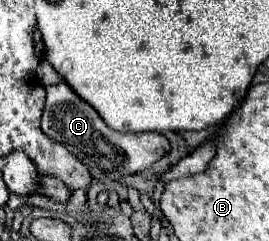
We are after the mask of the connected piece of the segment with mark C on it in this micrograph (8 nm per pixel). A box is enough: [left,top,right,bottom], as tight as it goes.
[42,82,170,182]

